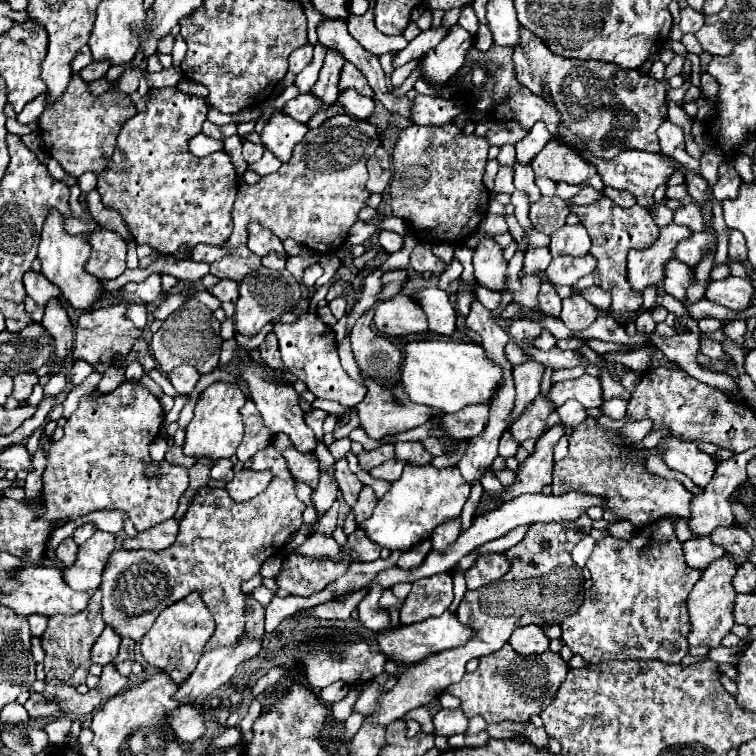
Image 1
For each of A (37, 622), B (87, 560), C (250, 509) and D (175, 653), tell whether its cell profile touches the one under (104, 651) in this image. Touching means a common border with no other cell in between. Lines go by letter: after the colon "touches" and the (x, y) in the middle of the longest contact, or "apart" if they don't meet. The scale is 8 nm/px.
A: apart
B: apart
C: touches (114, 629)
D: apart

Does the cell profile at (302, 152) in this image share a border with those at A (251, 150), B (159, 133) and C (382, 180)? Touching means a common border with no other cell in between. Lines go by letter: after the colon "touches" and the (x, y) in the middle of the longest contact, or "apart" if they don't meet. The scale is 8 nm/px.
A: apart
B: touches (231, 221)
C: touches (367, 170)

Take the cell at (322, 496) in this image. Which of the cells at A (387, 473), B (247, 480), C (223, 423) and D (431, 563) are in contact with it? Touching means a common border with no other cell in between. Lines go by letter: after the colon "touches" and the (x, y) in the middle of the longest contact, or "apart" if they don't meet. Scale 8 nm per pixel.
A: apart
B: apart
C: apart
D: apart

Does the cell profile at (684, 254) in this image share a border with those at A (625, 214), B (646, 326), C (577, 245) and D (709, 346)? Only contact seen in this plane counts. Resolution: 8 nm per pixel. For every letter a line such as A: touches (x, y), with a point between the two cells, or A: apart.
A: apart
B: apart
C: apart
D: apart

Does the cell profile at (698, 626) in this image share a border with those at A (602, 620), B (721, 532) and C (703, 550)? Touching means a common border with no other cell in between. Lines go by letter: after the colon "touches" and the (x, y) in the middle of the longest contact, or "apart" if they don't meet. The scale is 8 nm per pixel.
A: touches (687, 607)
B: touches (732, 558)
C: touches (715, 560)

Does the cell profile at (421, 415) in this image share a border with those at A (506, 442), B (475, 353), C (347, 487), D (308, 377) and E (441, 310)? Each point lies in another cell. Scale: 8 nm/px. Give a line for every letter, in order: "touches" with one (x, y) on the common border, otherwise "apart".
A: apart
B: touches (411, 400)
C: apart
D: touches (363, 396)
E: apart

